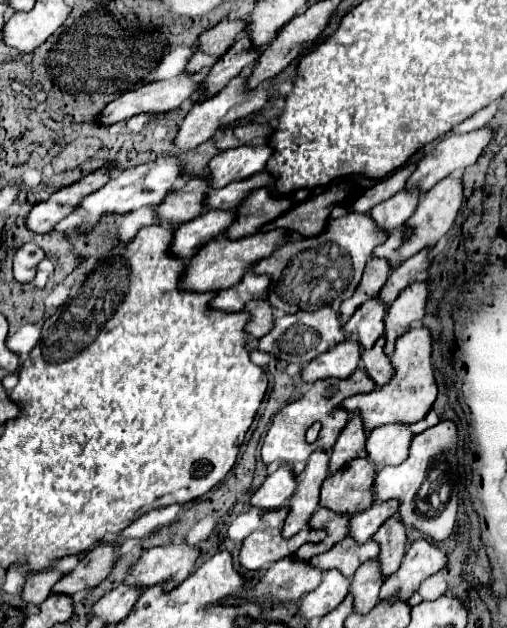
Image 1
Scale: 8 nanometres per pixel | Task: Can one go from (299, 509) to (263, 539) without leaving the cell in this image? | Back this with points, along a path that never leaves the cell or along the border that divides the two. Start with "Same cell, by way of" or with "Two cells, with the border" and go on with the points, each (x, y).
Two cells, with the border (287, 505), (289, 513), (287, 513), (287, 518), (283, 525), (283, 535), (286, 538), (291, 538), (309, 525)

